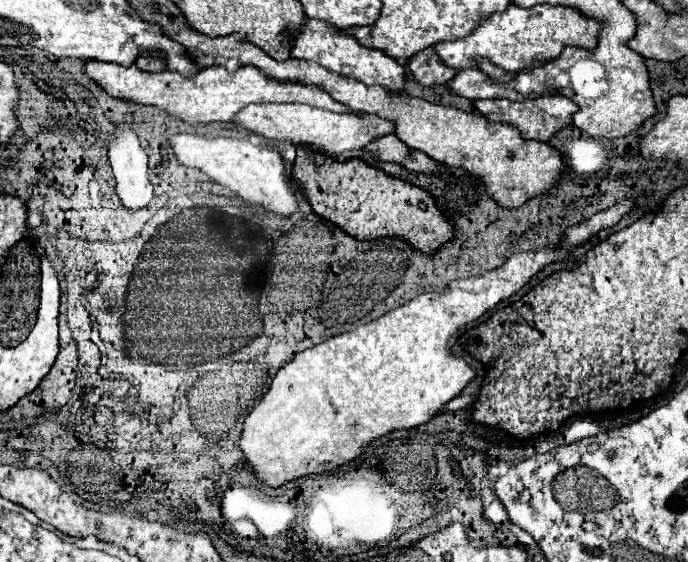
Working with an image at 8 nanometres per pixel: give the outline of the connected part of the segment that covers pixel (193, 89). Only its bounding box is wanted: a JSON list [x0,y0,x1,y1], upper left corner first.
[86,61,350,123]

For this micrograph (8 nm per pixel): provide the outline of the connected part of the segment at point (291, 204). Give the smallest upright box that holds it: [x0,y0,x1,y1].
[168,133,298,215]

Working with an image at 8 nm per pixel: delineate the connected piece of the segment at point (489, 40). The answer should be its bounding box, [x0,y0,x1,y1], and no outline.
[434,3,600,73]

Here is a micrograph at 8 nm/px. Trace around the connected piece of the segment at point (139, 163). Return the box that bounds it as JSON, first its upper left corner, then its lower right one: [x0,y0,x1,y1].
[108,123,154,211]

